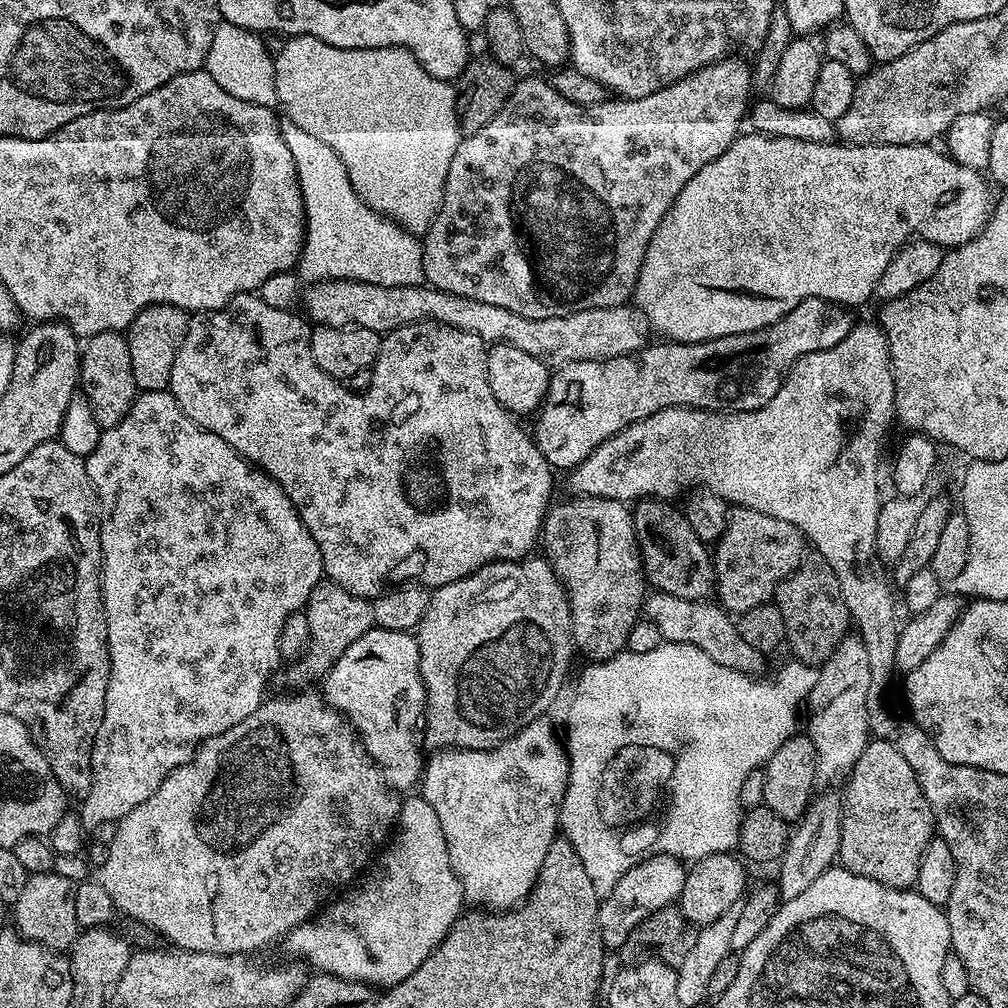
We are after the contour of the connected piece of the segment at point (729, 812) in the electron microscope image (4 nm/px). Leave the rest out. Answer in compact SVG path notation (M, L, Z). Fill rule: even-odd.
M661 642L654 650L646 650L646 654L638 654L637 652L629 652L627 650L620 653L619 656L612 657L611 660L601 660L599 662L589 663L589 668L584 668L580 672L580 677L576 680L576 693L572 696L572 705L568 708L568 740L566 736L566 751L568 753L568 789L565 791L565 797L562 798L562 806L560 807L560 827L563 839L572 843L574 850L578 850L578 858L582 858L582 866L586 869L586 874L590 878L590 882L594 885L594 890L601 898L610 895L614 890L614 886L618 886L618 878L622 878L622 874L626 874L626 870L630 870L630 860L620 854L620 852L630 852L628 848L618 850L618 842L616 836L612 834L620 834L620 824L604 824L604 828L598 828L598 810L594 808L594 790L598 786L598 774L594 774L594 770L600 770L606 760L606 754L610 756L610 752L614 750L614 740L626 740L626 736L620 736L620 716L626 716L632 710L632 694L678 694L678 760L664 760L662 764L666 764L660 772L660 766L650 766L648 772L652 772L650 782L654 782L652 786L652 794L650 794L650 784L648 784L648 796L642 804L628 804L628 812L624 810L624 820L634 820L630 824L638 823L638 832L630 826L630 842L638 842L638 855L643 857L645 854L651 853L652 848L661 840L662 843L668 844L672 840L671 855L679 858L684 862L695 862L706 858L710 854L718 854L719 852L732 852L740 842L740 817L742 815L742 807L740 808L740 795L744 792L744 783L748 780L748 775L752 771L763 769L768 759L774 754L774 750L778 750L778 746L782 742L786 742L797 731L796 728L796 711L801 711L802 705L807 701L808 696L814 690L818 679L818 672L811 664L804 664L795 658L789 659L789 664L784 664L777 670L776 676L772 676L769 680L760 680L764 678L753 678L747 672L739 672L738 670L730 670L726 666L722 666L718 662L714 662L714 658L710 658L706 654L702 654L702 650L698 650L689 644L669 644ZM656 812L656 820L648 820Z

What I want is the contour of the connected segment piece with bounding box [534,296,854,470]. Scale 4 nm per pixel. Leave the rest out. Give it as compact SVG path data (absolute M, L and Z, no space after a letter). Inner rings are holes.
M817 296L806 298L794 306L778 322L753 332L743 332L733 336L723 336L717 340L707 340L697 344L675 342L653 343L631 356L615 356L609 360L583 360L557 367L548 381L548 394L539 409L540 421L536 424L534 439L548 459L553 469L571 470L577 468L594 450L602 446L614 434L629 428L634 422L646 419L650 414L667 408L705 408L708 412L749 412L765 408L778 394L780 381L789 368L801 356L826 350L854 326L854 319L847 307L833 304Z

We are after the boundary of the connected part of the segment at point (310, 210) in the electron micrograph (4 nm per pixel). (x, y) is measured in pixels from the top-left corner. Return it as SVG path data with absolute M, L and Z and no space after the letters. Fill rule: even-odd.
M287 118L280 120L280 133L286 146L290 146L304 199L306 235L299 271L304 271L312 282L357 280L387 288L423 285L424 245L421 237L407 232L389 216L375 212L354 190L342 158L338 158L326 142L314 138L314 134L306 134L306 130L298 130L298 126Z

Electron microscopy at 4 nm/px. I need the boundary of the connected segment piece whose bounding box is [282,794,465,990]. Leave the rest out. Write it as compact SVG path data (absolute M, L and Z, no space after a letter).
M416 794L401 803L398 827L390 843L375 857L359 883L349 887L344 894L341 900L333 899L323 911L311 920L302 922L284 937L282 947L292 955L293 961L303 962L309 969L312 967L312 970L326 976L357 980L387 990L393 984L410 978L410 974L414 974L418 966L422 966L428 955L443 942L454 922L460 919L460 904L465 903L465 898L460 891L460 879L452 869L448 838L442 834L442 822L438 822L434 806L430 806L423 795Z

